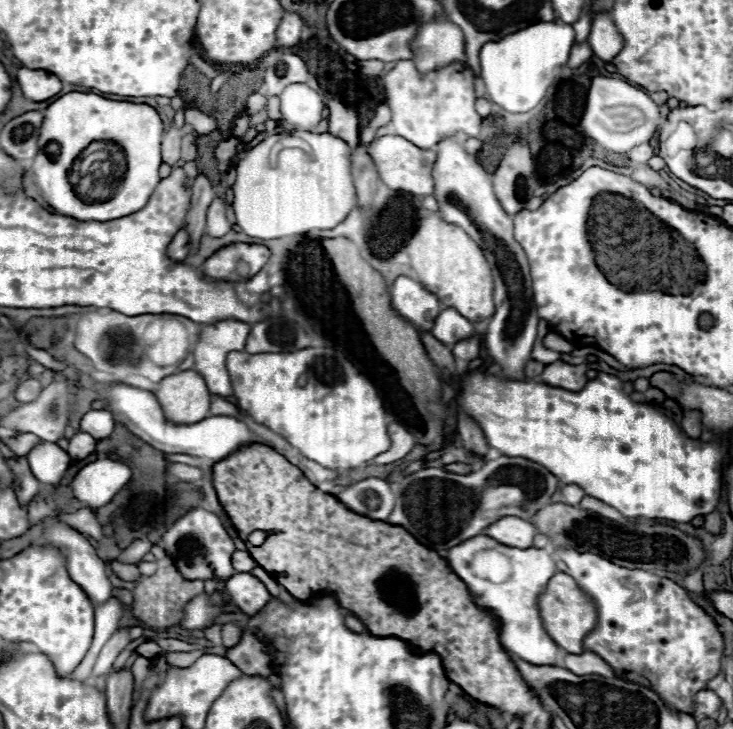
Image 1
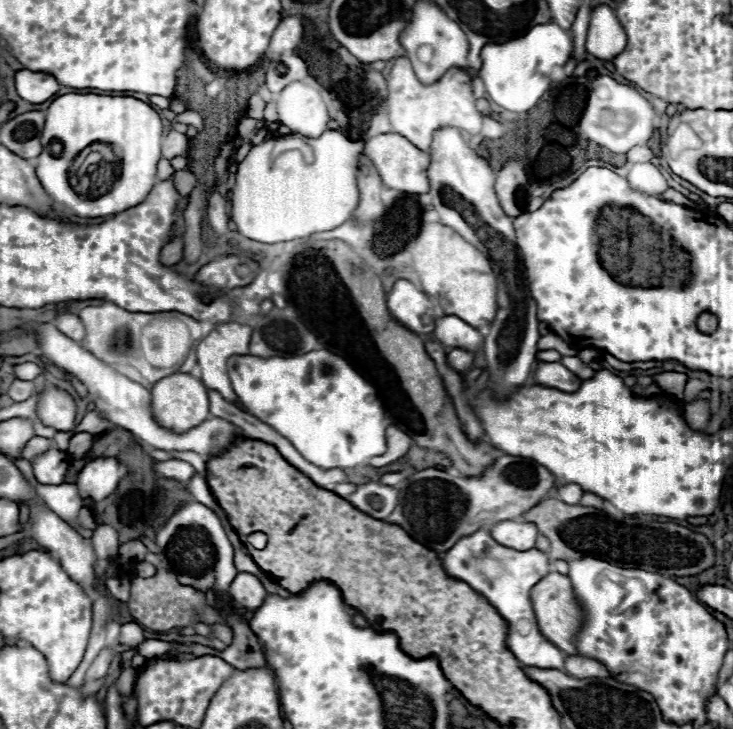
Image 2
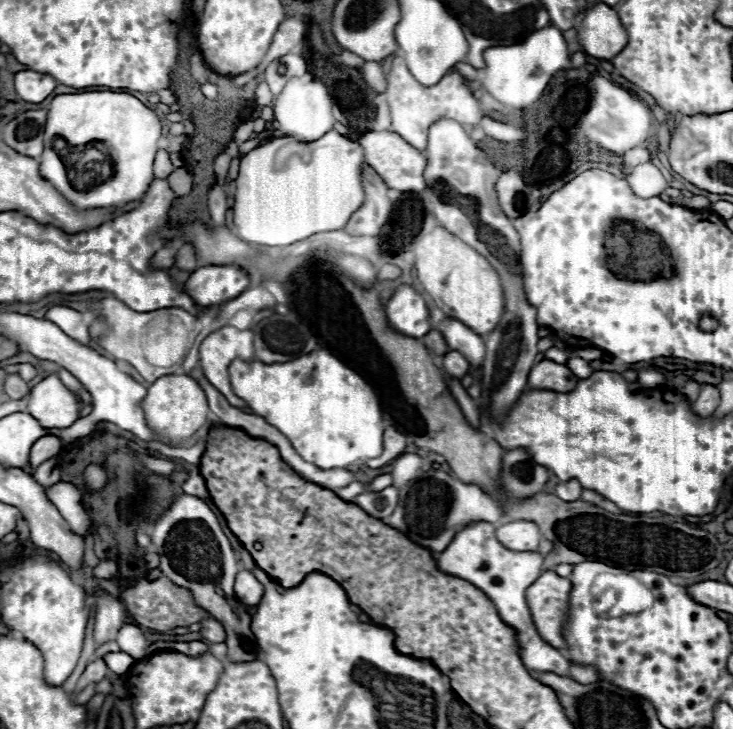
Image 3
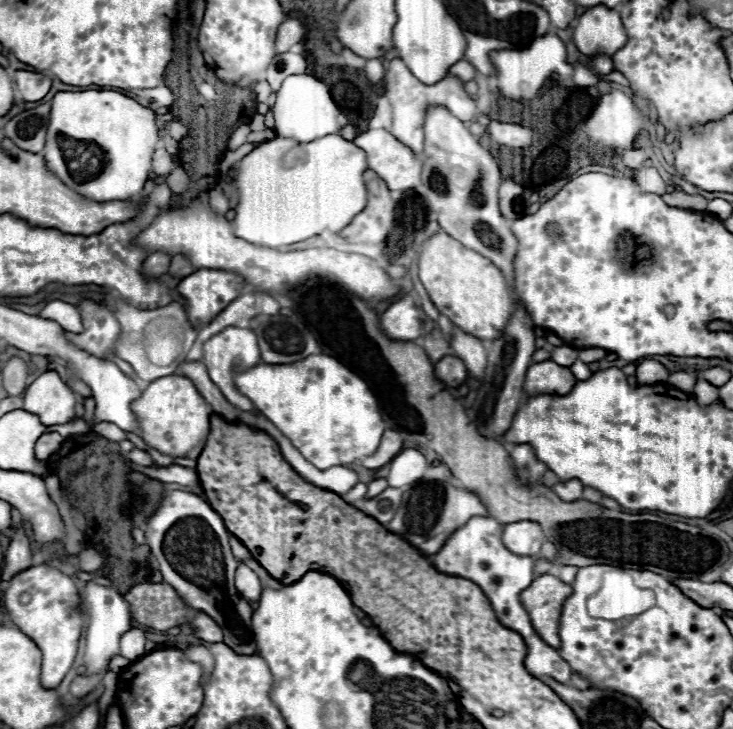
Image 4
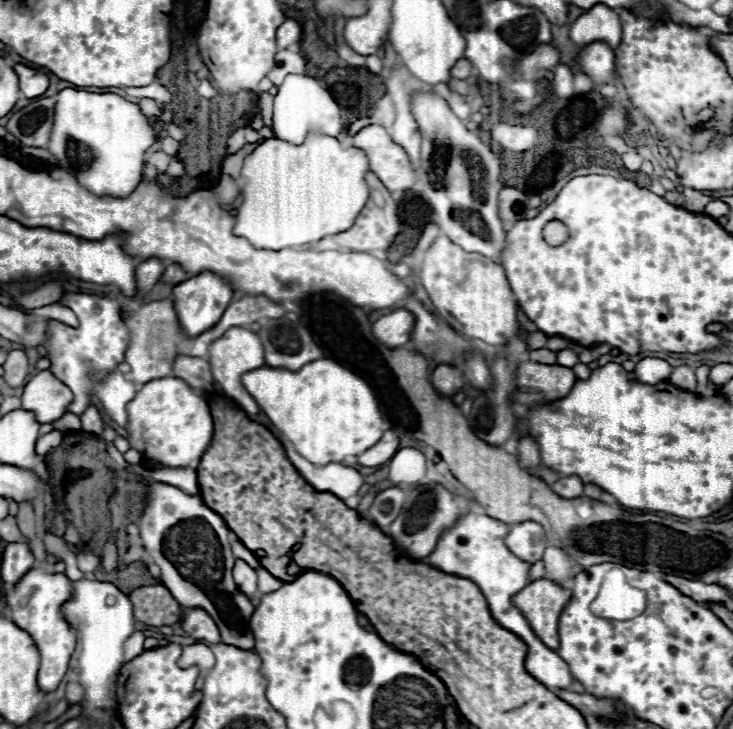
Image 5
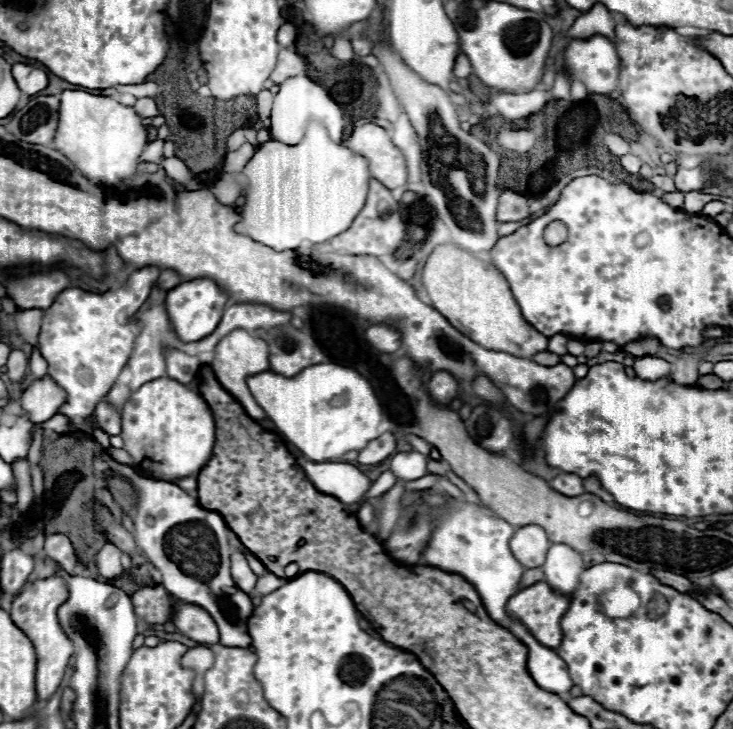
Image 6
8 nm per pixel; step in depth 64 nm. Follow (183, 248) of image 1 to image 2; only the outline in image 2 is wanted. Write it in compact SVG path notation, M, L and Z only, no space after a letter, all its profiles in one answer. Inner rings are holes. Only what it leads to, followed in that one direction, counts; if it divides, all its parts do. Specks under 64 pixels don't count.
M176 236L172 242L168 242L168 244L162 248L160 260L162 260L166 266L172 266L172 264L180 262L180 260L182 260L182 248L184 248L184 240L182 240L182 236Z

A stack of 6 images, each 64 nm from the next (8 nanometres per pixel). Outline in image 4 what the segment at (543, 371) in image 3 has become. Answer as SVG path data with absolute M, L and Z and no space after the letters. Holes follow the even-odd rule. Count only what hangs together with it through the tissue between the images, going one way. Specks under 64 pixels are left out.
M544 360L540 364L532 364L526 372L526 388L528 396L536 394L568 394L578 380L566 366L558 366L552 360Z

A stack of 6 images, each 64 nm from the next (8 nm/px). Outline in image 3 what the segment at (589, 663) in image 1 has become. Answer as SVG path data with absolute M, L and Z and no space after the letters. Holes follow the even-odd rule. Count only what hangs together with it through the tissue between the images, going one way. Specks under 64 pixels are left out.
M576 662L570 664L568 676L580 684L590 684L590 682L596 682L600 678L600 674L594 670L594 666L584 666L584 664L576 664Z

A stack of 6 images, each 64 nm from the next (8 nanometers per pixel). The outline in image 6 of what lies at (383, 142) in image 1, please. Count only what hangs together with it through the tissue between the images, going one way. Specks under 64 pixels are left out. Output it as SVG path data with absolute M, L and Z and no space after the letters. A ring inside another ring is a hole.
M364 124L354 128L346 146L368 158L370 174L386 188L394 190L408 184L406 160L382 126Z

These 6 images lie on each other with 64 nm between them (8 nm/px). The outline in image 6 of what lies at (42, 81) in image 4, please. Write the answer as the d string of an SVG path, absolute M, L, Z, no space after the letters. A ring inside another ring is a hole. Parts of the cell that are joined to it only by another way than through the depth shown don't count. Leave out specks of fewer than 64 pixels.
M14 64L12 74L14 74L20 90L28 96L34 96L34 94L42 92L48 86L46 72L38 70L38 68L32 68L32 66L26 66L26 64Z

